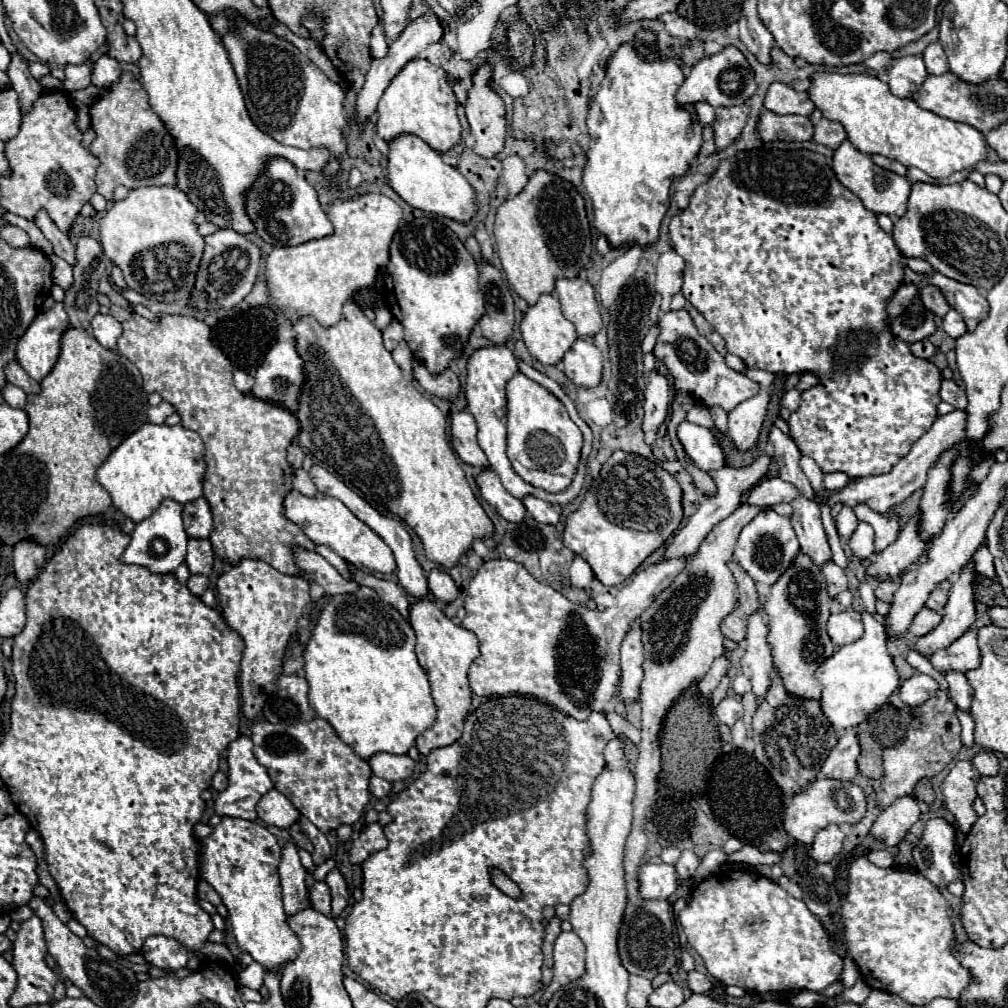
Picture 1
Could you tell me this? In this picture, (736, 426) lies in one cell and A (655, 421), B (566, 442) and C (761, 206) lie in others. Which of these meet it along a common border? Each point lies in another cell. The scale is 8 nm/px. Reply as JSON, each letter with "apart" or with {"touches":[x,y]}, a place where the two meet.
{"A":"apart","B":"apart","C":{"touches":[763,369]}}

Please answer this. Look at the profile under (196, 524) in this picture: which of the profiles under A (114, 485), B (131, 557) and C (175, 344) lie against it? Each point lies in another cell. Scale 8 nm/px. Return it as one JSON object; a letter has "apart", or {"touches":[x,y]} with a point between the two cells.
{"A":{"touches":[194,499]},"B":{"touches":[184,524]},"C":{"touches":[211,514]}}

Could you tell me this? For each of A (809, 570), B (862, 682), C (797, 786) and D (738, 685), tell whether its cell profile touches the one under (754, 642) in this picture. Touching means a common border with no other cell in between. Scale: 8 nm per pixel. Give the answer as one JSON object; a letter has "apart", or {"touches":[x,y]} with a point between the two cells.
{"A":{"touches":[767,638]},"B":"apart","C":{"touches":[769,687]},"D":{"touches":[747,677]}}

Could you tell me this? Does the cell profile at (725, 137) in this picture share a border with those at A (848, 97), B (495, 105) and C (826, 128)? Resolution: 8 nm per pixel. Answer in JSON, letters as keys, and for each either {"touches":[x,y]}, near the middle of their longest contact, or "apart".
{"A":"apart","B":"apart","C":"apart"}

